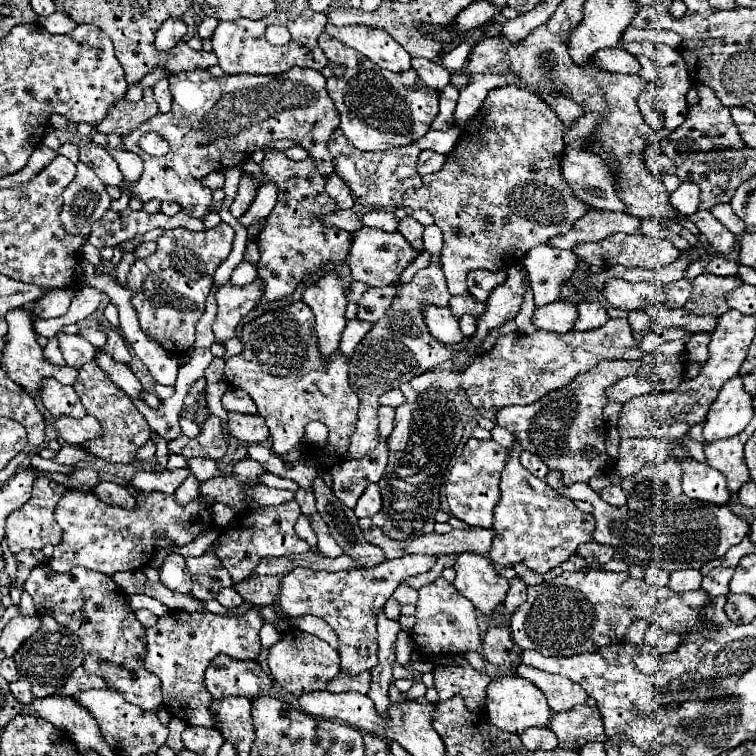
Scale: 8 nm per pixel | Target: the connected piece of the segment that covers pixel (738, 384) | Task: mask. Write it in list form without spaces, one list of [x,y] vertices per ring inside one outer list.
[[[736,375],[724,383],[718,399],[710,405],[704,423],[706,443],[738,435],[748,425],[752,415],[752,395],[744,391],[744,381],[740,375]]]

